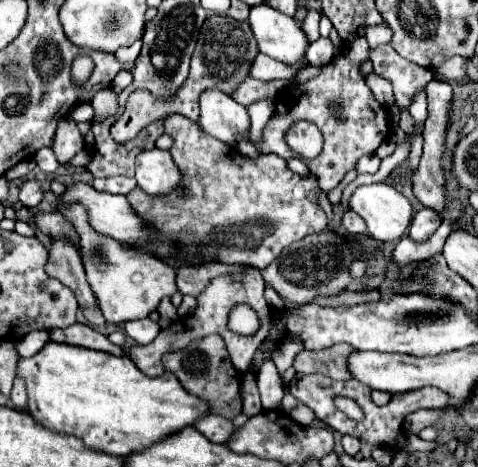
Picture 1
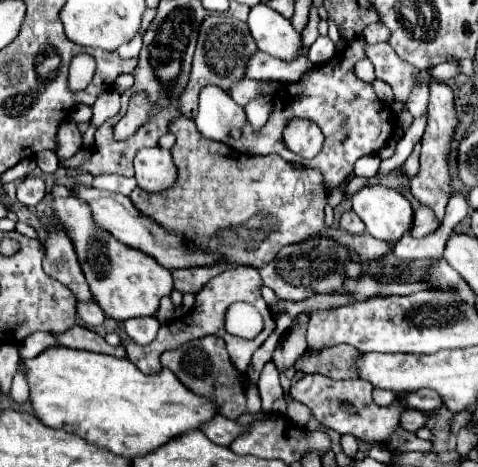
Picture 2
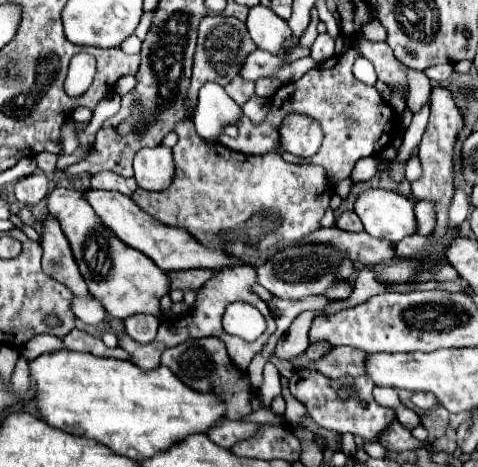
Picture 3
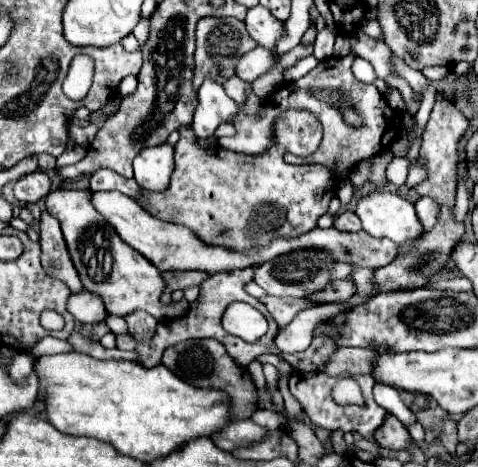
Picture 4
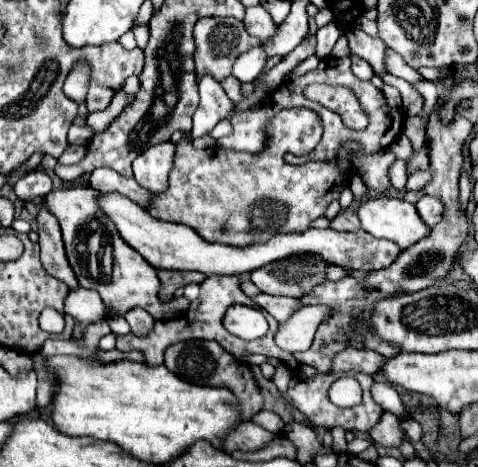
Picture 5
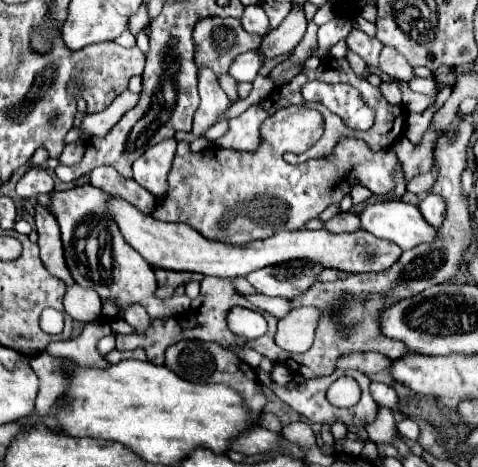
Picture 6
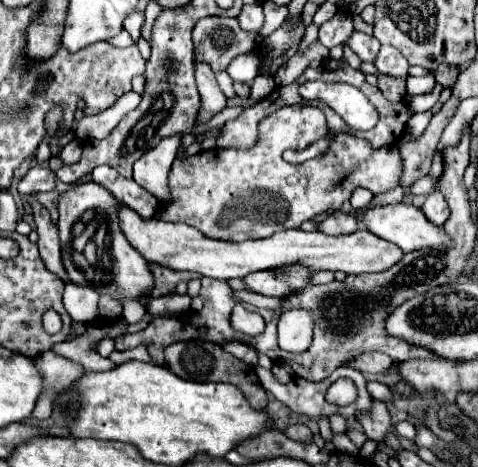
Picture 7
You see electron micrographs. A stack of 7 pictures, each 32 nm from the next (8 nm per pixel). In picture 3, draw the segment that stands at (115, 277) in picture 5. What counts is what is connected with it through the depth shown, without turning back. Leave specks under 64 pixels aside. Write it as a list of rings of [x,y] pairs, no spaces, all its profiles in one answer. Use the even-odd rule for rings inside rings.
[[[56,186],[48,196],[48,208],[70,240],[74,258],[80,266],[90,294],[100,300],[108,316],[126,320],[136,314],[160,314],[160,298],[170,292],[170,280],[164,270],[160,270],[148,256],[132,250],[108,228],[104,228],[98,222],[92,206],[80,196],[78,190]]]

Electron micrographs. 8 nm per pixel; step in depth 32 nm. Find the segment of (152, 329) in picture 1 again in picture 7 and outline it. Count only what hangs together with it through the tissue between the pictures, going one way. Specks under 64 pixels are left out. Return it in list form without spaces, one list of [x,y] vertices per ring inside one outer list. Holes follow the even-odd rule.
[[[126,300],[122,306],[124,306],[122,318],[124,318],[128,324],[138,324],[140,320],[144,320],[144,316],[146,316],[146,308],[144,308],[140,302]]]

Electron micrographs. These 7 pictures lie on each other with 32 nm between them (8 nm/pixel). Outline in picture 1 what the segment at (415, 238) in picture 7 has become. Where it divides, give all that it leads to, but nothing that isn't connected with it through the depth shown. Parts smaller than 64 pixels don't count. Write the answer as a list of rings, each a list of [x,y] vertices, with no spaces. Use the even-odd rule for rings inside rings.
[[[364,184],[352,192],[350,210],[366,220],[368,232],[380,242],[402,238],[412,220],[408,198],[388,184]]]

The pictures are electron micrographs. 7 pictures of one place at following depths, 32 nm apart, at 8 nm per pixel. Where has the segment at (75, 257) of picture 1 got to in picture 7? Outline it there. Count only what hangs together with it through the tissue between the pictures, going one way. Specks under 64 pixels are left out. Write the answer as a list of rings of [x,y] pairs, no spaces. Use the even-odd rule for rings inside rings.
[[[30,200],[32,210],[34,210],[34,222],[36,222],[36,230],[40,234],[38,240],[38,248],[40,248],[40,258],[44,260],[46,268],[50,272],[54,272],[60,280],[70,282],[68,280],[68,272],[62,264],[62,254],[60,254],[60,238],[58,238],[58,228],[52,222],[48,210],[38,202],[38,200]]]

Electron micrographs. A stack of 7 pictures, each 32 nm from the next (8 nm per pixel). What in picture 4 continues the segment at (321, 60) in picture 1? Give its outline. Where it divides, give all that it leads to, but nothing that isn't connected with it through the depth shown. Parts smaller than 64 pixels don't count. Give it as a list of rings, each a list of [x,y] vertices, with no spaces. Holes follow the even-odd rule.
[[[328,28],[318,32],[316,42],[314,42],[314,58],[316,60],[326,60],[328,56],[334,54],[334,38],[336,38],[336,34],[330,32]]]

